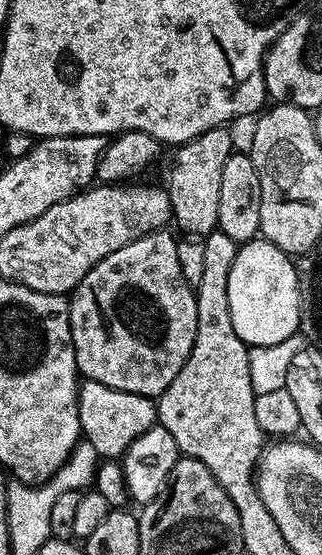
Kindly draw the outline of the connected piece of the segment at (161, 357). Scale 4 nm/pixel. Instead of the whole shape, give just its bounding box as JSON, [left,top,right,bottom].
[69,229,197,397]

